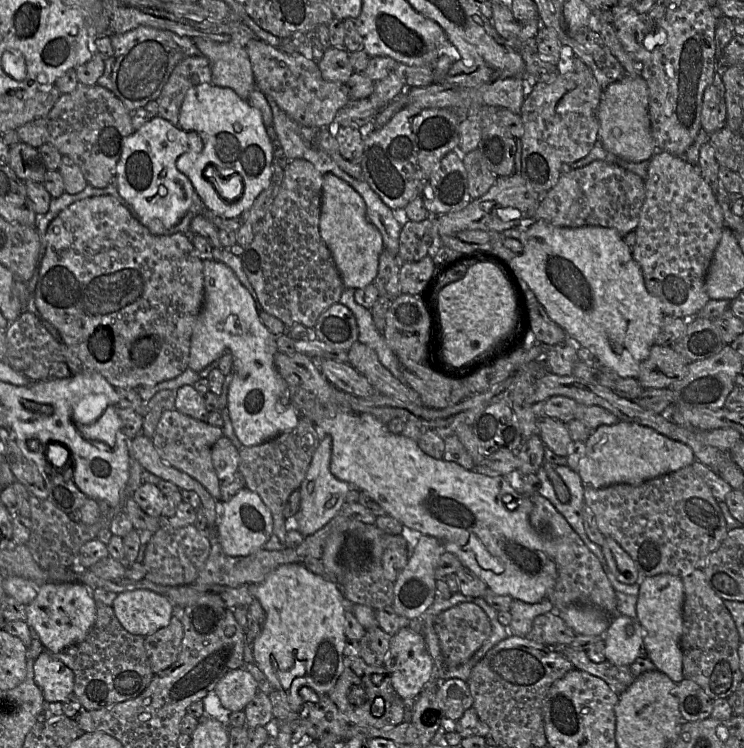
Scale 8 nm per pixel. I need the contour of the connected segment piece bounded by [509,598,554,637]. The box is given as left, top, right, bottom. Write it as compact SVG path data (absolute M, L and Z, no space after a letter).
M547 598L538 603L526 603L513 599L509 609L512 616L509 632L518 637L529 637L534 619L552 611L554 611L553 604Z

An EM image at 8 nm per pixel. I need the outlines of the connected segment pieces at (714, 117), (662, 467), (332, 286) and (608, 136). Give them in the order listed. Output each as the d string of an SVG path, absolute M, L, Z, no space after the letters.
M716 72L713 82L706 88L703 95L701 126L711 134L724 127L726 120L725 86L721 74Z
M625 421L592 430L585 446L586 453L580 459L576 472L585 486L595 489L616 484L639 485L691 466L696 460L688 445L669 439L652 428Z
M304 159L288 161L284 170L284 179L277 196L258 222L258 231L252 242L244 248L242 267L264 311L281 320L286 327L300 324L313 328L325 310L339 303L345 287L331 252L319 232L323 175Z
M625 76L604 91L598 107L599 141L605 150L626 161L649 161L656 153L649 117L649 92L641 76Z

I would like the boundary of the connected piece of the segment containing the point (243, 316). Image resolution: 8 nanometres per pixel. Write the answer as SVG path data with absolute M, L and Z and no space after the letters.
M214 259L203 260L203 274L204 302L191 336L188 367L200 372L215 358L220 358L225 353L232 356L232 381L228 386L227 410L241 444L246 447L256 446L294 429L301 415L292 403L287 384L275 367L274 356L278 352L276 336L260 320L251 294L228 266Z

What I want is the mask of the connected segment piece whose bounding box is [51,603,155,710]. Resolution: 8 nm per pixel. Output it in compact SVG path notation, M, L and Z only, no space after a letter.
M97 603L96 622L83 641L51 653L73 671L73 694L78 698L84 710L101 709L134 699L149 686L155 675L150 667L145 637L129 633L119 622L114 609L103 603Z

